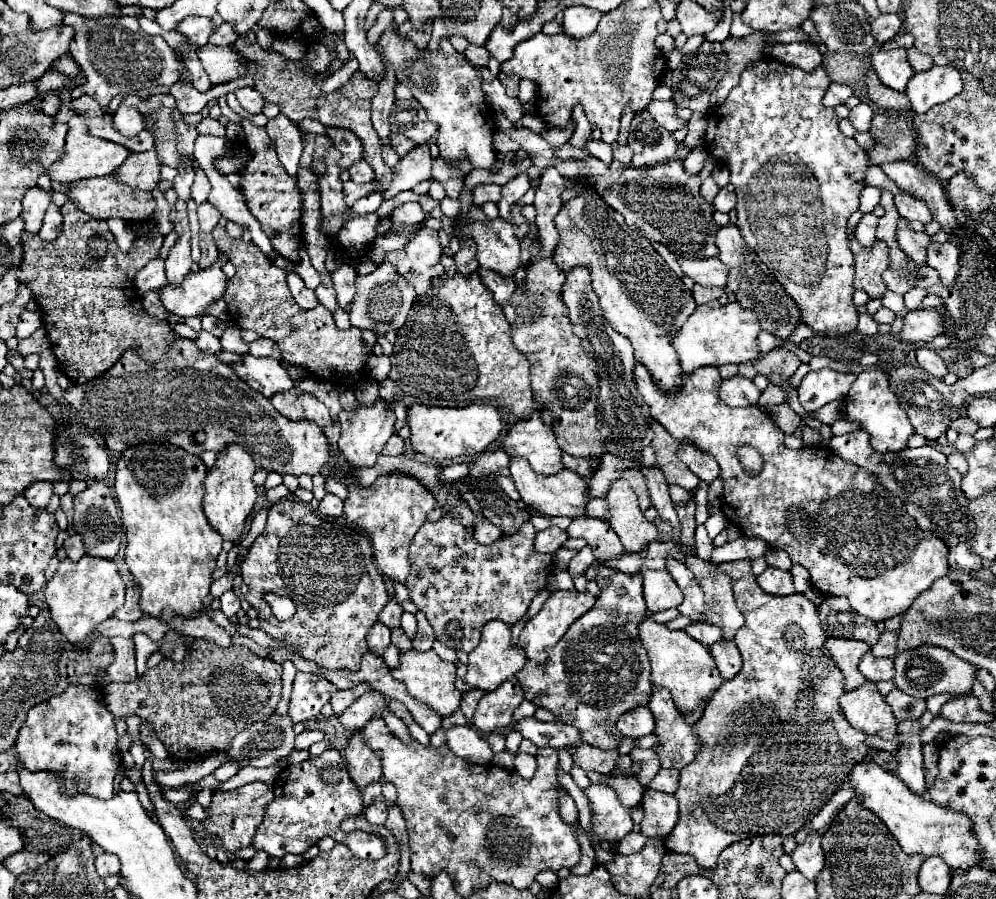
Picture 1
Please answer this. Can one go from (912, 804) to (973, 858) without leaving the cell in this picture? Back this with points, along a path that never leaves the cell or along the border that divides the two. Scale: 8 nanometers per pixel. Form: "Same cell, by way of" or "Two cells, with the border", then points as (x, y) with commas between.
Same cell, by way of (928, 836), (943, 845), (972, 858)

